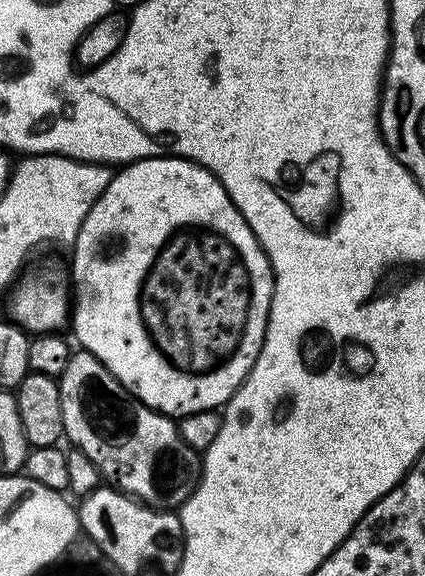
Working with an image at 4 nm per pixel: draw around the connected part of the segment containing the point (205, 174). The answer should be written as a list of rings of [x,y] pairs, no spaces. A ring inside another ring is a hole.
[[[144,157],[141,161],[125,164],[120,171],[117,177],[115,174],[109,180],[100,198],[90,207],[76,242],[70,246],[70,293],[74,298],[70,305],[71,336],[74,341],[76,336],[75,344],[83,352],[99,359],[136,400],[149,405],[157,413],[179,419],[198,411],[219,410],[228,404],[260,354],[272,302],[272,265],[254,231],[250,231],[246,219],[238,207],[234,207],[230,195],[220,185],[220,180],[201,165],[194,165],[183,157]]]

